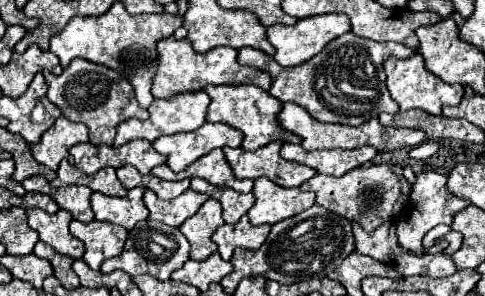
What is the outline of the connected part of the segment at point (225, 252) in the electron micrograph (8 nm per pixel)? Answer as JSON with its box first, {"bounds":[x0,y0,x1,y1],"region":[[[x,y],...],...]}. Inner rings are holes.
{"bounds":[212,216,270,260],"region":[[[242,216],[236,226],[230,226],[230,224],[220,226],[212,234],[212,240],[218,244],[220,256],[224,260],[230,260],[236,246],[246,248],[246,250],[258,250],[264,244],[264,240],[268,238],[268,234],[270,234],[270,226],[266,226],[266,224],[252,226],[248,216]]]}

